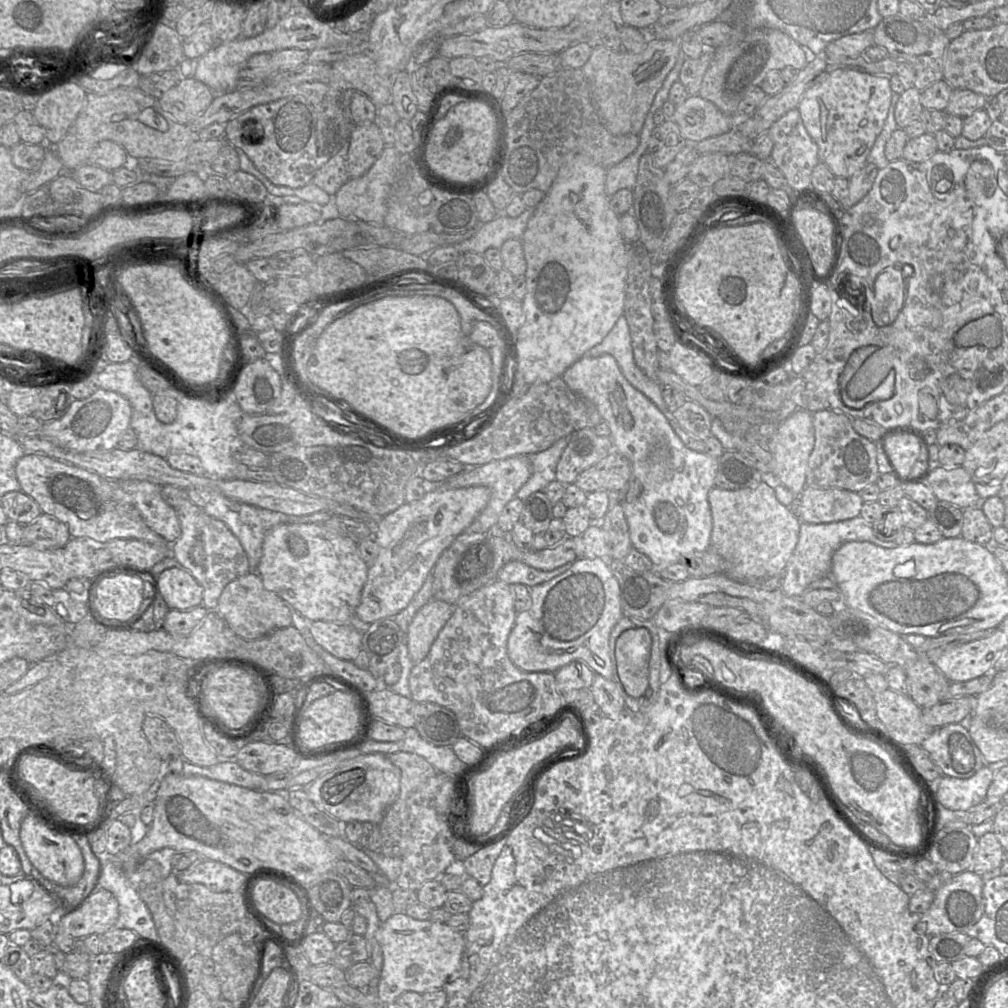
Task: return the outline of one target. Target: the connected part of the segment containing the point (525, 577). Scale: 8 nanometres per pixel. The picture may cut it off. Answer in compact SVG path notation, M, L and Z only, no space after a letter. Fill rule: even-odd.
M511 561L500 569L497 580L508 585L523 584L531 588L552 580L566 572L570 567L571 564L565 564L552 571L541 571L522 562Z

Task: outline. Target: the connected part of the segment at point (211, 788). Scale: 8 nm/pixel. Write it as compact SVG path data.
M164 772L159 780L154 800L154 819L147 828L147 834L119 856L119 864L134 880L134 872L142 860L149 856L164 858L161 850L195 851L205 859L219 861L244 874L261 866L269 866L291 874L306 886L329 871L335 871L336 863L341 858L328 843L327 837L296 812L285 793L252 790L202 776L183 776L171 772Z

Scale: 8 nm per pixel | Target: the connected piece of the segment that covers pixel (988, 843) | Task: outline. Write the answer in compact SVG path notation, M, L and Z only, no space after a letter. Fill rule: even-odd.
M993 831L979 837L972 869L981 875L990 875L1005 860L1005 850Z

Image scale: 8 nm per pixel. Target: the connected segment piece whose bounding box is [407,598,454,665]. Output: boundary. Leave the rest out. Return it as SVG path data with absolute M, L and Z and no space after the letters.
M433 598L417 611L407 633L409 656L414 665L427 656L453 612L453 605Z

